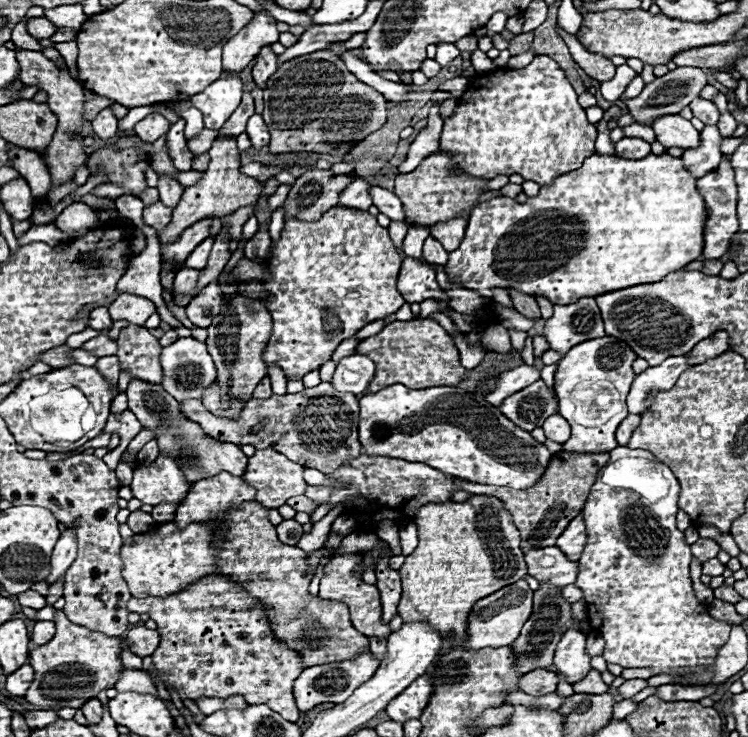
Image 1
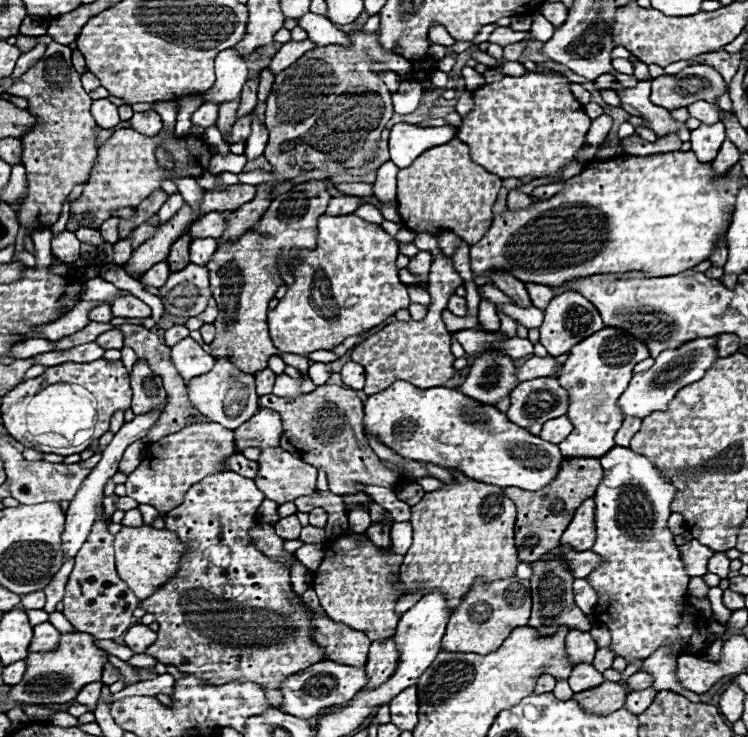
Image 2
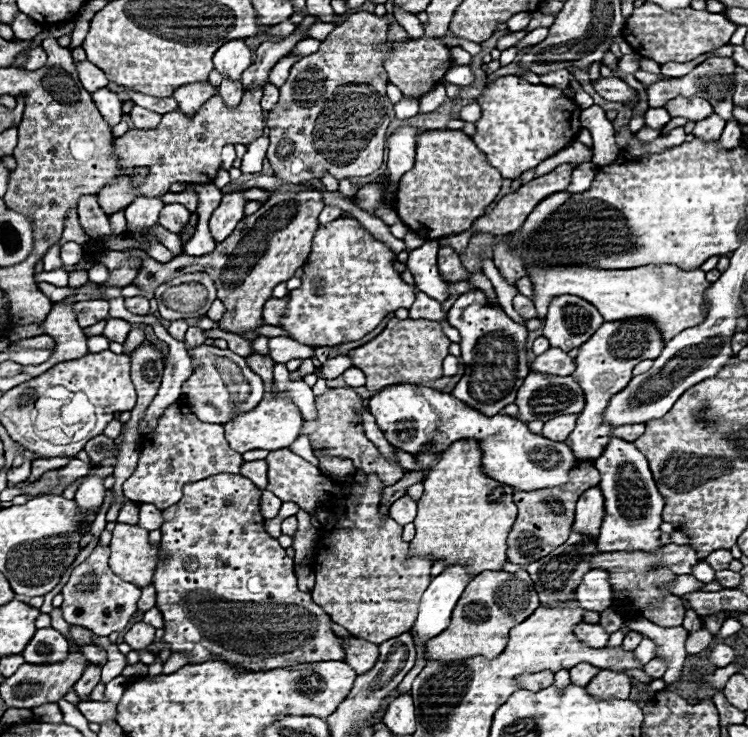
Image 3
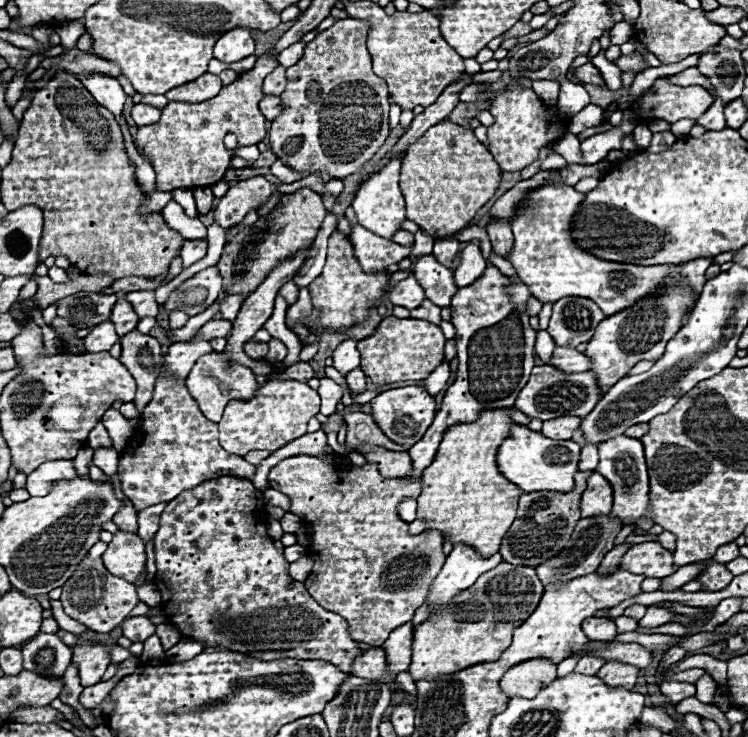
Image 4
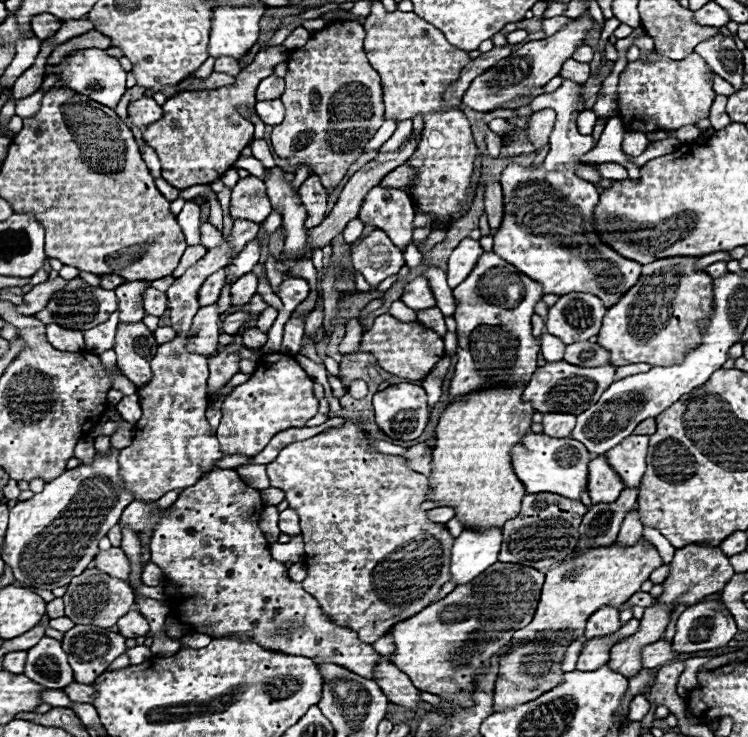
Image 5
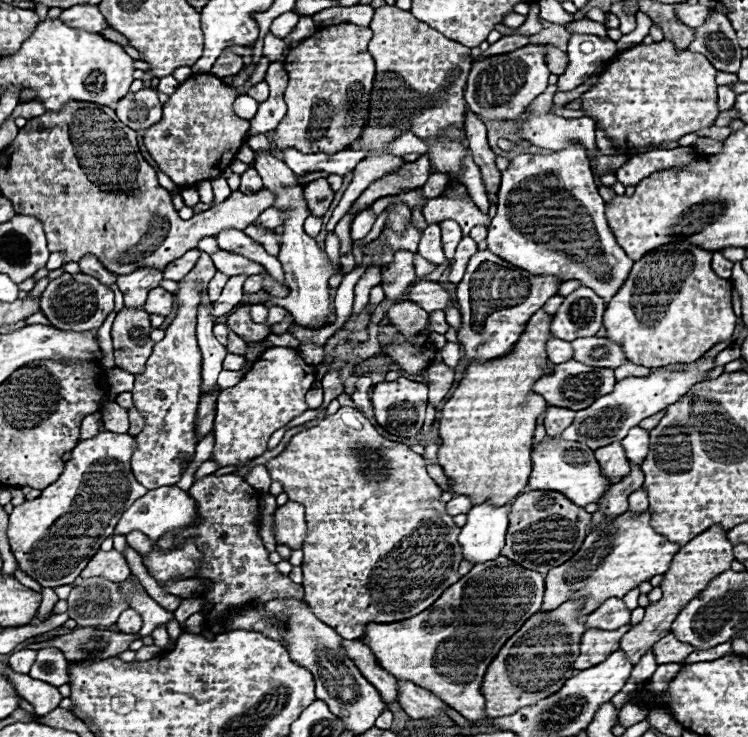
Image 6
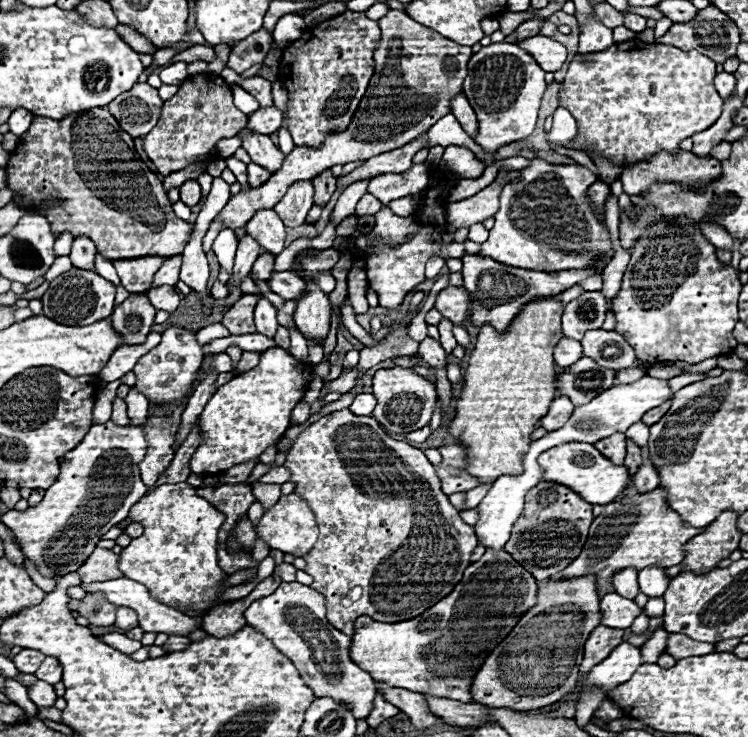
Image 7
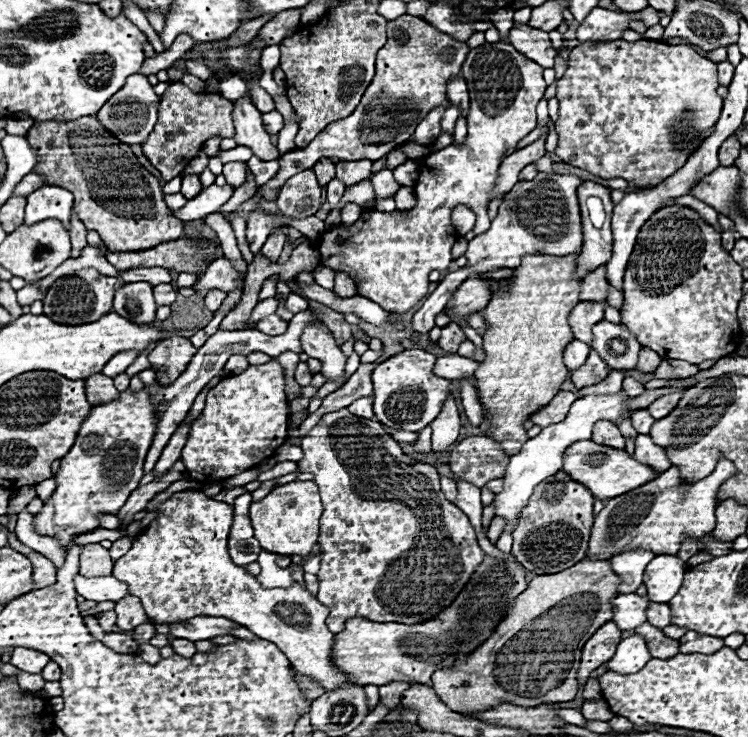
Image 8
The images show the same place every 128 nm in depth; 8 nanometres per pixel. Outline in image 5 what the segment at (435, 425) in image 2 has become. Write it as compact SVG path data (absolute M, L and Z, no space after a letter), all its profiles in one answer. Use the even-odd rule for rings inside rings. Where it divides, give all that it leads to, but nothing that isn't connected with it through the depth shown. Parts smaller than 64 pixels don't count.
M396 384L374 394L376 424L394 440L416 440L428 424L428 398L422 386ZM530 432L514 448L514 472L530 494L552 492L566 498L580 498L588 484L588 462L588 450L572 438L550 438Z

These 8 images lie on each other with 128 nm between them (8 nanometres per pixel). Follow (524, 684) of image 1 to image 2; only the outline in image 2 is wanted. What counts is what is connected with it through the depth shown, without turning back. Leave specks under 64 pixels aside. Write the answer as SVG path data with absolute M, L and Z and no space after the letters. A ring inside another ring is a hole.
M542 674L542 676L538 676L538 680L536 680L534 692L536 692L536 694L552 692L552 690L554 690L554 684L556 684L556 678L554 678L554 676L550 676L550 674Z

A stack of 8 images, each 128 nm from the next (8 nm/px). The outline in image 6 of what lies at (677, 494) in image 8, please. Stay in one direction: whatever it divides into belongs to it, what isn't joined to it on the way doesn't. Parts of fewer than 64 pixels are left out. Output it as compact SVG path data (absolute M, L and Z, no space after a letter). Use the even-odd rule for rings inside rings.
M650 512L640 516L622 514L604 530L592 530L574 558L556 566L546 576L546 592L540 610L556 610L570 598L584 598L580 616L594 612L606 598L624 598L626 592L638 588L640 582L664 574L680 546L668 542L662 534L650 528Z

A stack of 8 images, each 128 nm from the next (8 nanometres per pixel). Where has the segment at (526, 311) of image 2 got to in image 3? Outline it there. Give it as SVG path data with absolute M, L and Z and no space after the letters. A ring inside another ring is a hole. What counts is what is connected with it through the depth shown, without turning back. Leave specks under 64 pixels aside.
M670 264L662 266L640 266L628 270L594 270L594 268L570 268L570 266L536 266L530 274L534 284L534 304L538 310L536 318L546 316L546 308L554 296L574 294L594 304L604 320L626 320L626 318L644 318L650 320L662 334L664 344L674 338L674 334L698 326L706 318L704 288L710 282L704 278L702 270L680 270Z

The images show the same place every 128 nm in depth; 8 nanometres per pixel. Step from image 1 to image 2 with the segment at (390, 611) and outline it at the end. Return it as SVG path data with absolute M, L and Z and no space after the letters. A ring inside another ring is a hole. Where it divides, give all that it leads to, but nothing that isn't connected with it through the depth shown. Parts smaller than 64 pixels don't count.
M372 524L372 526L366 530L366 536L368 536L370 542L372 542L374 546L378 546L380 550L388 550L388 548L390 548L390 526Z

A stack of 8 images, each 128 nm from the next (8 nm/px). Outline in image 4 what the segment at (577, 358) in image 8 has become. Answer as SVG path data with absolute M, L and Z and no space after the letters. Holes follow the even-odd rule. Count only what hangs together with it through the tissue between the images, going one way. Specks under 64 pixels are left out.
M540 330L540 332L538 332L538 338L536 338L536 356L538 356L542 362L548 362L548 360L552 358L554 348L556 348L556 344L554 344L554 340L550 338L550 334L544 332L544 330Z

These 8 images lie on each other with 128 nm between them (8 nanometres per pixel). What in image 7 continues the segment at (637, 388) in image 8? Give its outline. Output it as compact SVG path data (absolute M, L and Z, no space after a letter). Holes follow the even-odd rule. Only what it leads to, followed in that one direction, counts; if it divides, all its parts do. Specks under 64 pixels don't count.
M634 364L634 366L630 366L630 368L626 368L626 370L620 370L620 372L616 374L618 382L622 382L622 384L630 384L630 382L642 378L642 376L646 376L646 370L644 370L640 364Z

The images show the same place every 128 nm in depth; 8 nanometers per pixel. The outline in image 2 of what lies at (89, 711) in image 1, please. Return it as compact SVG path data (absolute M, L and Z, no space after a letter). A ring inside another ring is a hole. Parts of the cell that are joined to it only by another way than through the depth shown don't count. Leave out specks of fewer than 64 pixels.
M92 682L92 684L84 686L80 690L80 694L76 696L76 702L84 704L90 710L96 710L96 704L98 704L98 698L100 698L100 688L102 688L102 682Z

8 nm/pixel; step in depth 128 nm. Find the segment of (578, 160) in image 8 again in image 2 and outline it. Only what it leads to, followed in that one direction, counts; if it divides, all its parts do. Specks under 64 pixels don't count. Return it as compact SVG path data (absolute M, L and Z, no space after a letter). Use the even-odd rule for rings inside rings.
M698 100L694 104L688 106L688 112L690 116L698 118L702 124L714 124L720 120L718 116L718 106L716 104L710 104L710 102L704 102L704 100Z

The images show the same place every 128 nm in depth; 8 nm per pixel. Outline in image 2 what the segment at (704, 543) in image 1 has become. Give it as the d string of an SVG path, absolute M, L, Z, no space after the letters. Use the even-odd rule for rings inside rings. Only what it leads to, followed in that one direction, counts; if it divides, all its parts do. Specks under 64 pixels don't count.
M686 542L680 546L682 560L686 564L686 572L690 576L704 576L706 574L706 562L714 556L714 552L708 546L702 546L700 542Z

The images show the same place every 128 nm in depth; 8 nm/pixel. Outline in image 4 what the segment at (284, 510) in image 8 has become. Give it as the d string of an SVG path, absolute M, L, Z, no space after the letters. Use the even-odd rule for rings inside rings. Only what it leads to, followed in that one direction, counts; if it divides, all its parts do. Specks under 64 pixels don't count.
M286 512L280 522L282 522L284 532L288 532L288 534L294 534L300 528L300 518L296 514L292 514L292 512Z

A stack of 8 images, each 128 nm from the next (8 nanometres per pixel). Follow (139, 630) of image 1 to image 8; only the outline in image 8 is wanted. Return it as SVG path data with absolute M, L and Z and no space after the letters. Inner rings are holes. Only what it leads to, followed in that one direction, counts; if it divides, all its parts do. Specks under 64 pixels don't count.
M126 596L126 598L118 600L114 612L118 614L116 626L118 626L120 630L134 630L136 626L148 622L146 612L144 612L140 600L134 598L134 596Z

